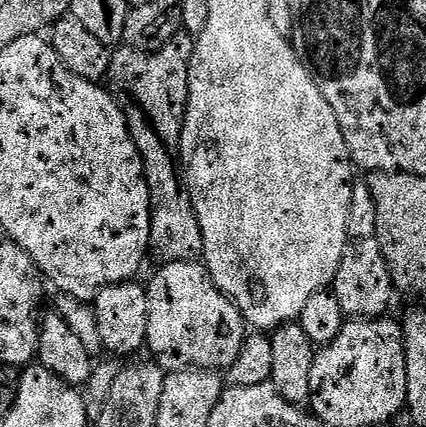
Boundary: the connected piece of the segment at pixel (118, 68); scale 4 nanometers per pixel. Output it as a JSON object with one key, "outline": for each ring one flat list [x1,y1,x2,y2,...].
{"outline":[[184,34,173,36,167,44,163,44,155,52,135,52,130,47,121,47,116,50,121,52,111,53,107,79,112,80,111,87,117,93,125,92,152,119,154,127,178,130,184,124,184,111,188,105,188,62,192,58,193,47,193,41]]}

